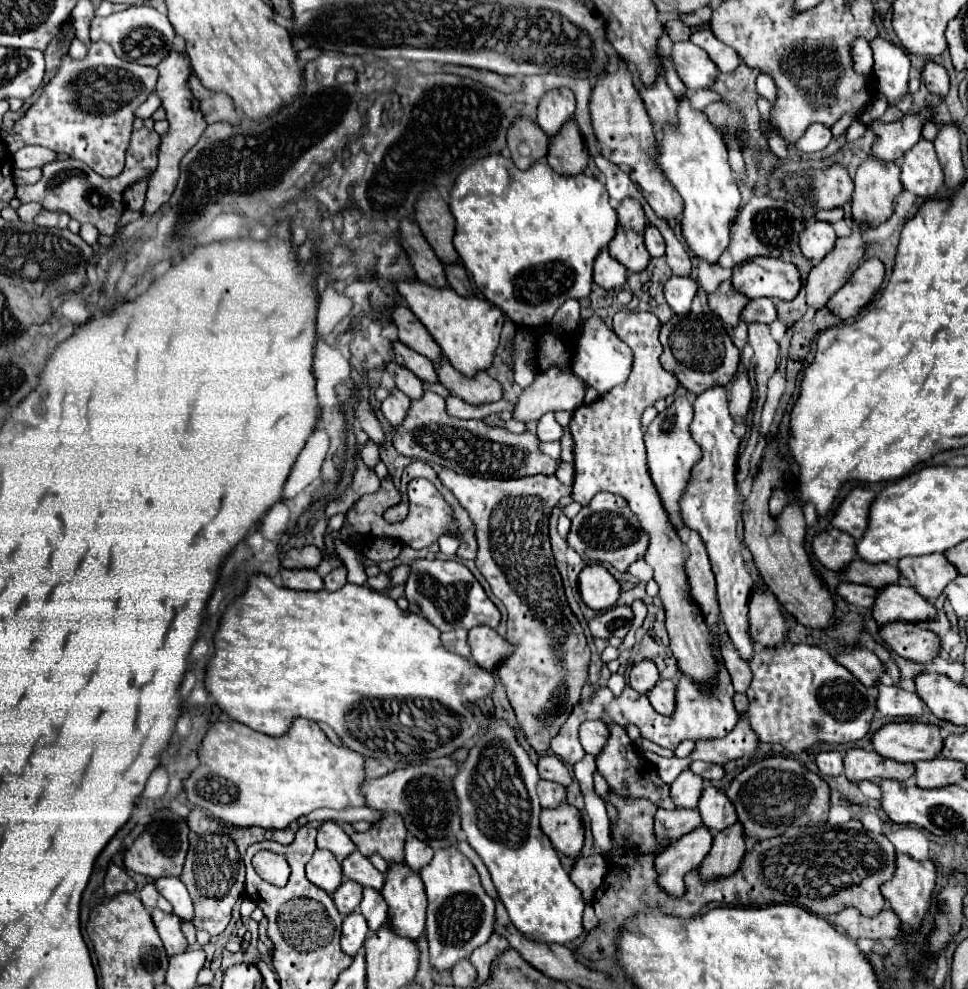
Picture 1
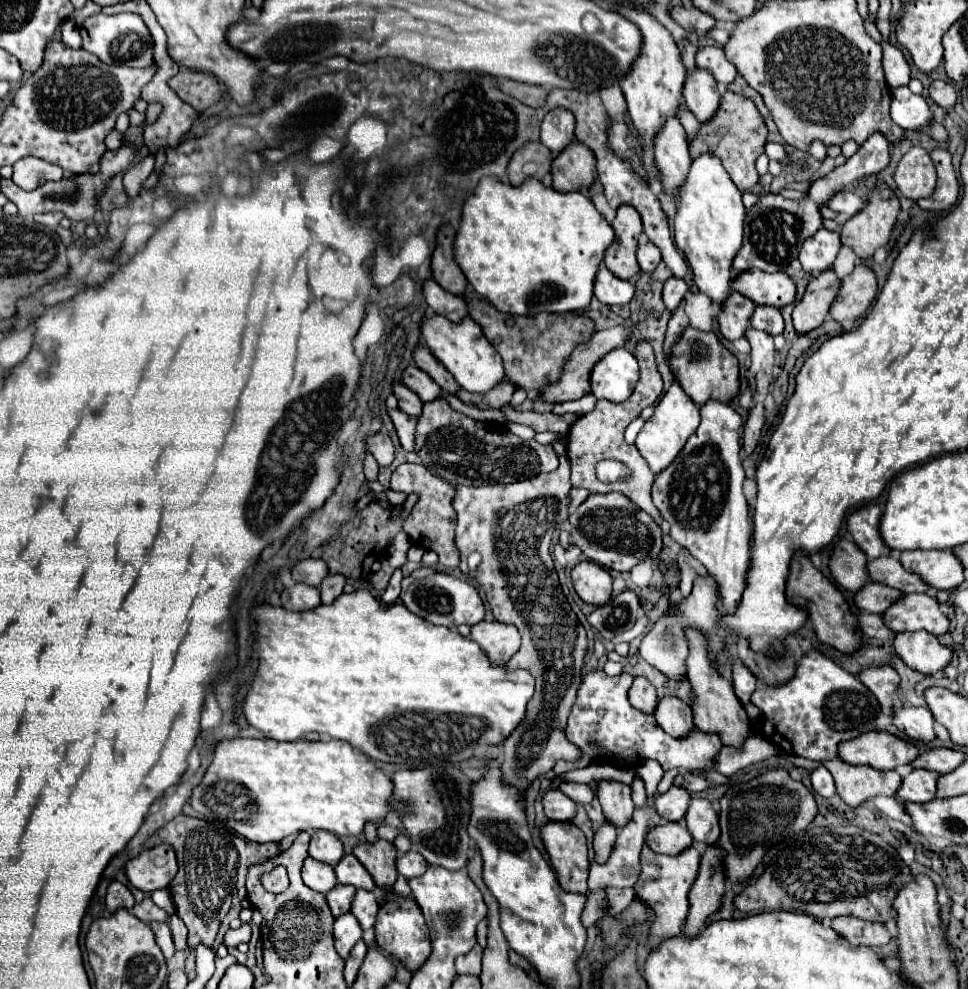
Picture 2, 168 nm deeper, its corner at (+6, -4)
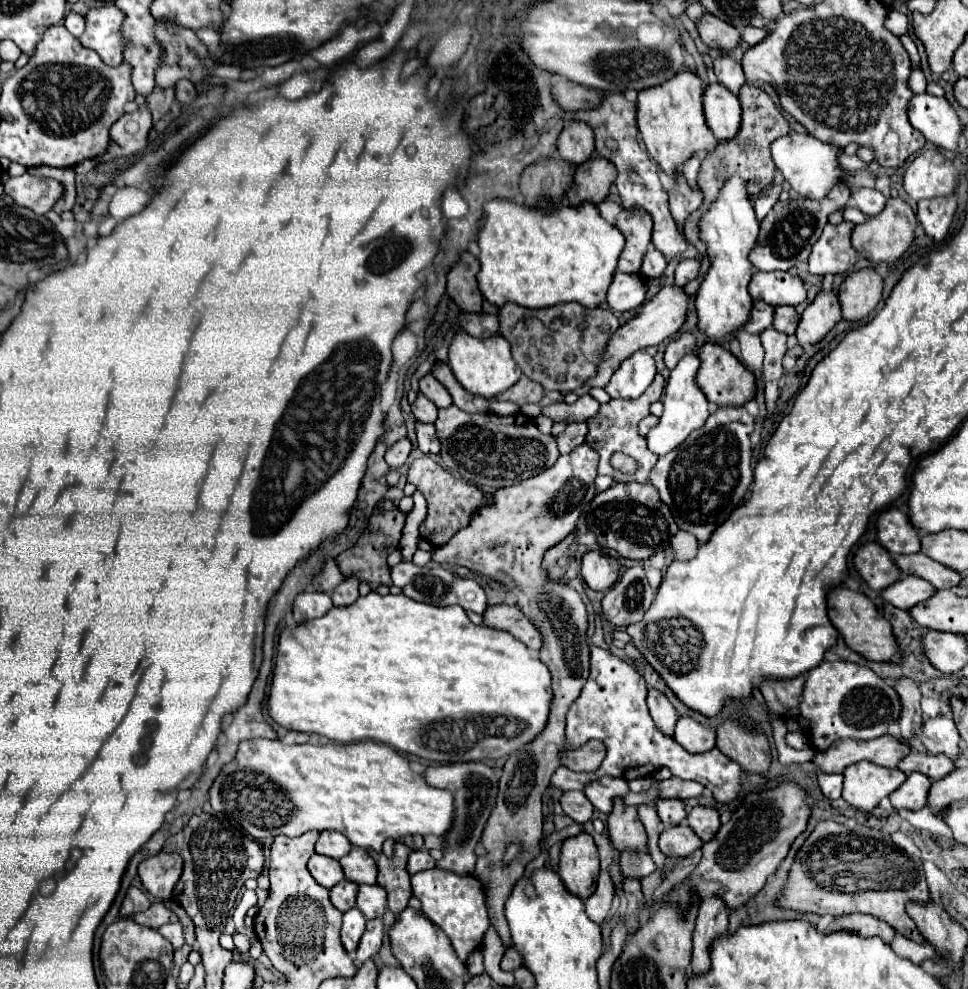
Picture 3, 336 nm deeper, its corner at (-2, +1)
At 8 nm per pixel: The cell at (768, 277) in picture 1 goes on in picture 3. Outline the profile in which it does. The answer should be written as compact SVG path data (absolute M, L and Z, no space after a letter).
M755 272L749 292L755 300L763 300L771 306L797 306L807 298L803 280L789 272Z

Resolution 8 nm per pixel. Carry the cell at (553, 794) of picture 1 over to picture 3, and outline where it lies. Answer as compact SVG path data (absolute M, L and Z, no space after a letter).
M565 792L561 796L561 808L569 818L573 818L579 824L593 818L593 804L583 792Z

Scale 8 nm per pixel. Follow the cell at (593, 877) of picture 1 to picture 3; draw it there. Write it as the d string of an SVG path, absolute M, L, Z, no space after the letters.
M587 832L563 840L557 874L571 894L583 900L593 894L599 876L599 854Z

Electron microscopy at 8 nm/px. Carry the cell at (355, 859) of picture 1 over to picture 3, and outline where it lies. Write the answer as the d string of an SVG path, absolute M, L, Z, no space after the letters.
M353 848L339 862L347 880L353 880L357 884L377 884L377 864L365 848Z

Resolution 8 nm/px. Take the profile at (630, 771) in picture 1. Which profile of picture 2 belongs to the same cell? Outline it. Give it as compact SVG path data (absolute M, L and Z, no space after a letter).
M601 781L597 785L597 799L603 807L603 817L607 823L621 829L631 821L635 805L631 801L629 785L617 781Z

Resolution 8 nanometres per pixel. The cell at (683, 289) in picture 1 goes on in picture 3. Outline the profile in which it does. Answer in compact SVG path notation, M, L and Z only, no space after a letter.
M699 258L695 260L681 260L677 270L675 270L675 284L683 288L687 282L695 280L699 274Z

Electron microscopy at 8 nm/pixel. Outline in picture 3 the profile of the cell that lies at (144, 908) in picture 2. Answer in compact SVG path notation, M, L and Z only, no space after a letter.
M153 902L147 910L137 912L131 916L135 922L139 922L141 926L149 926L149 928L159 928L163 924L169 922L177 922L177 914L165 906L165 902Z

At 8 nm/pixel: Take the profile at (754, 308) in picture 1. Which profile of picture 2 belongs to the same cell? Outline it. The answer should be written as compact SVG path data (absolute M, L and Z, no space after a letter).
M757 305L753 317L751 317L751 327L757 327L759 331L765 331L769 335L781 335L783 333L783 317L781 311L775 307L761 307Z

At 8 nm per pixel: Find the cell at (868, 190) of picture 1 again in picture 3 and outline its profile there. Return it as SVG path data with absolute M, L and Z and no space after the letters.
M889 198L887 206L883 208L881 214L869 216L863 224L857 224L851 234L851 244L857 250L859 256L871 260L871 262L895 262L911 244L913 240L913 230L915 230L915 212L911 206L899 198Z

